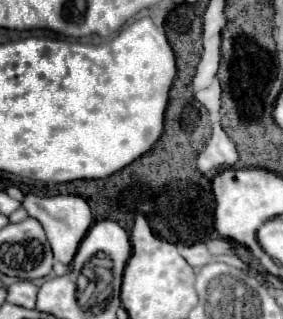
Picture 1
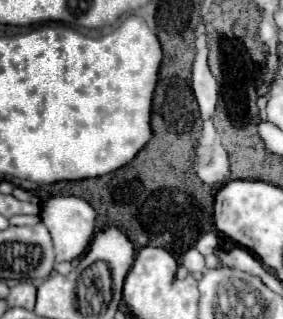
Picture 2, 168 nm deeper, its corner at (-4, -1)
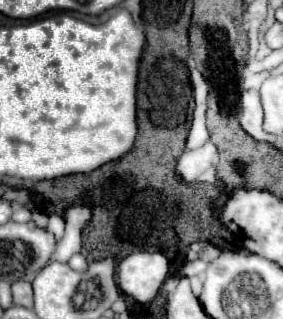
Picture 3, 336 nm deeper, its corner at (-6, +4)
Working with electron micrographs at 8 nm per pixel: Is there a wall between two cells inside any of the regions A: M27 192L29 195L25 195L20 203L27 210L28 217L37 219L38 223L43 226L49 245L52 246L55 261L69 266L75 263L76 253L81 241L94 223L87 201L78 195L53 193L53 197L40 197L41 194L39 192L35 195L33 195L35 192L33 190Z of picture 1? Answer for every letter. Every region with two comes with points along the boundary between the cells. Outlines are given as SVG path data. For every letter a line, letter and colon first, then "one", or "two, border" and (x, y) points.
A: one

